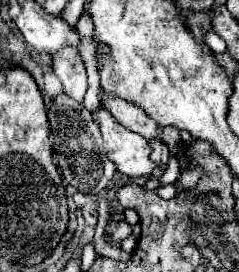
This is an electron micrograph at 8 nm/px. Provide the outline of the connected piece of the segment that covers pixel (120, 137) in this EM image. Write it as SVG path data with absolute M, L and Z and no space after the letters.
M102 105L92 113L92 117L100 127L104 151L116 169L128 177L150 177L156 167L156 163L150 161L150 143L142 135L122 127Z

